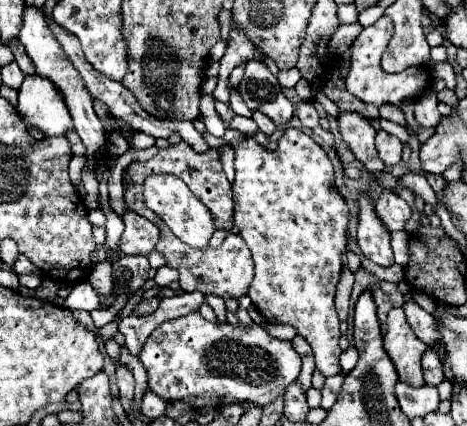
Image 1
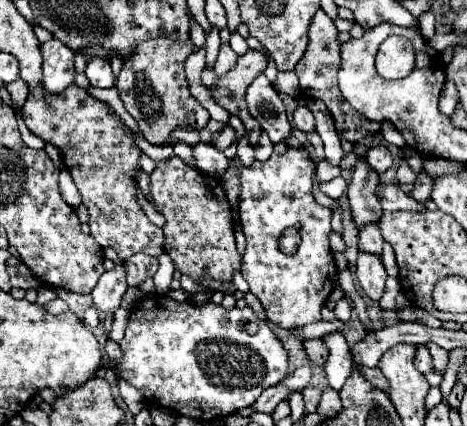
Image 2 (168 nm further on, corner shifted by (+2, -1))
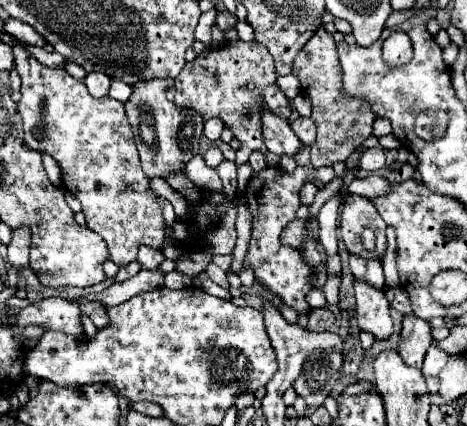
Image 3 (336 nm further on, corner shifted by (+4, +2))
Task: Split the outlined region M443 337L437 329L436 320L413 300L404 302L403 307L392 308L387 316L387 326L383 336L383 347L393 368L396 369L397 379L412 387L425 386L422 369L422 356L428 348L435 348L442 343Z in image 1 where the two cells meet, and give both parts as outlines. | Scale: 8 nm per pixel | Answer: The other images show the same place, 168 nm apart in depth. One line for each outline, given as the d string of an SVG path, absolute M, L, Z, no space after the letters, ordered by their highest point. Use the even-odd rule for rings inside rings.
M413 300L404 302L404 313L416 337L423 341L428 348L435 348L442 343L443 337L437 329L436 320Z
M403 307L389 311L383 347L396 369L398 380L415 388L425 386L421 360L428 345L416 337Z

